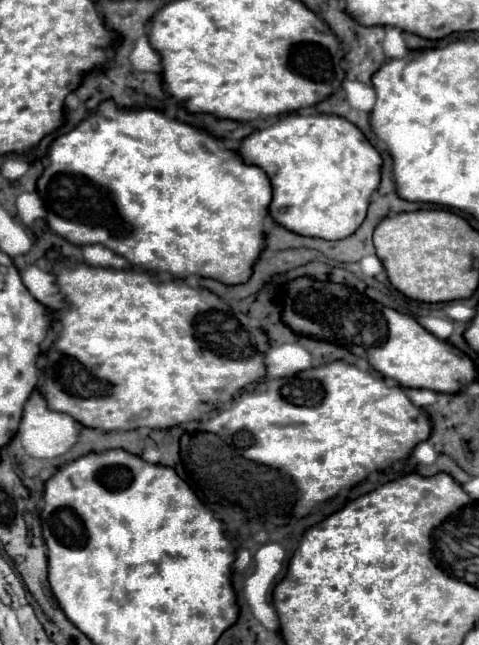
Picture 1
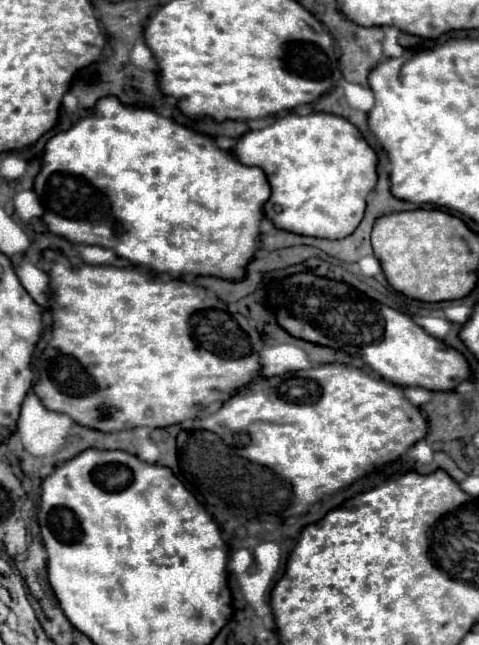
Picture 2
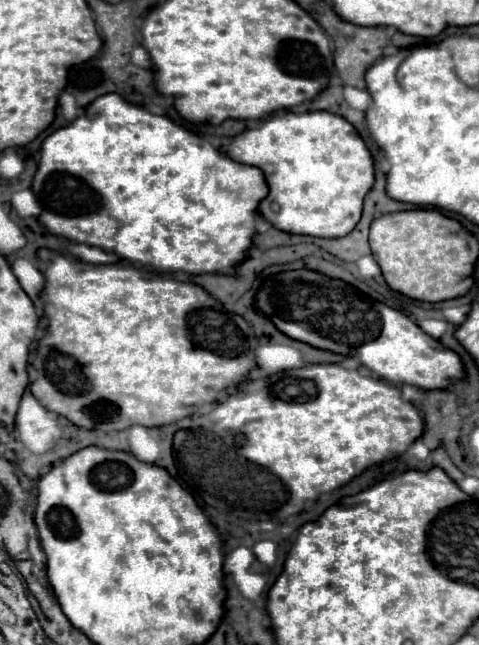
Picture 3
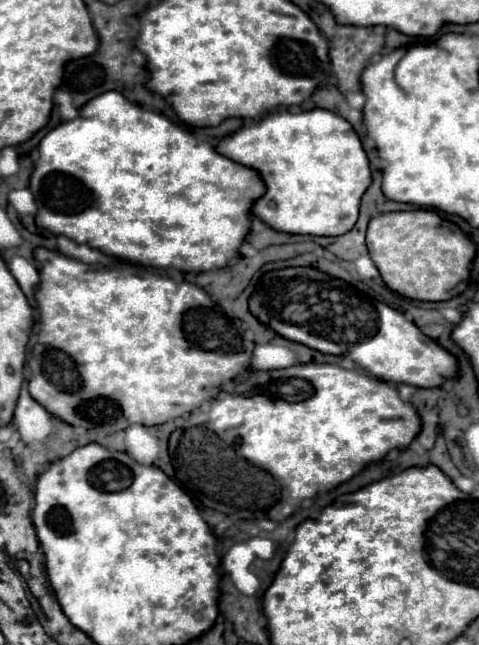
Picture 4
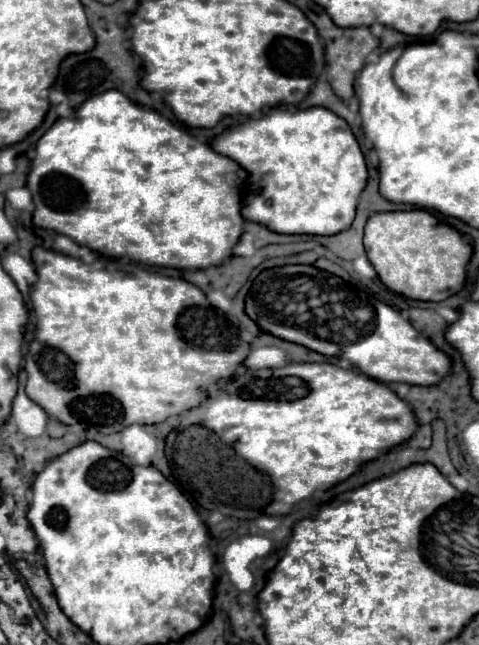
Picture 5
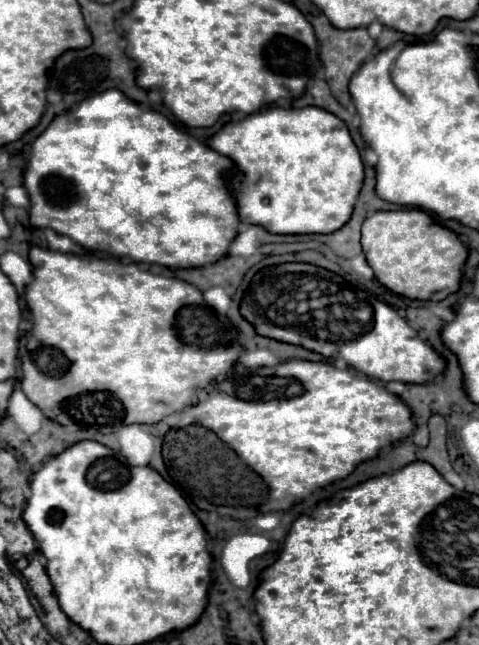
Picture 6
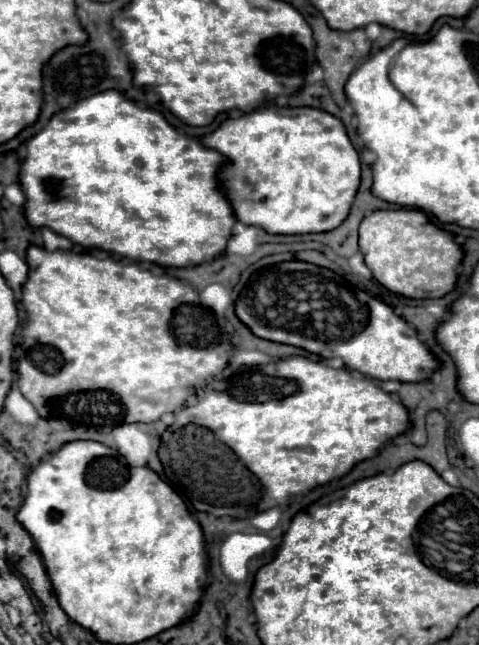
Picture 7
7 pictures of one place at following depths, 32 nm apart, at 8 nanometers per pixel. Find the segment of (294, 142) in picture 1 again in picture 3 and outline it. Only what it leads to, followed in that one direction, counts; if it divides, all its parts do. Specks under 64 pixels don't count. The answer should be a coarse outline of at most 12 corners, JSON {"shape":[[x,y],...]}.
{"shape":[[276,112],[220,148],[262,170],[258,214],[340,238],[372,156],[338,114]]}

